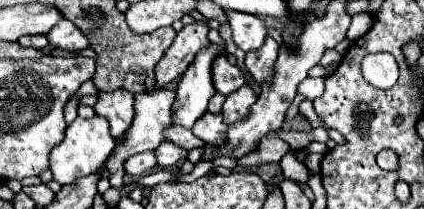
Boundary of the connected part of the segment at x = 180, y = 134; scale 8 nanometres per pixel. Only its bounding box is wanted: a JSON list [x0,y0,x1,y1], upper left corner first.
[165,125,203,151]

